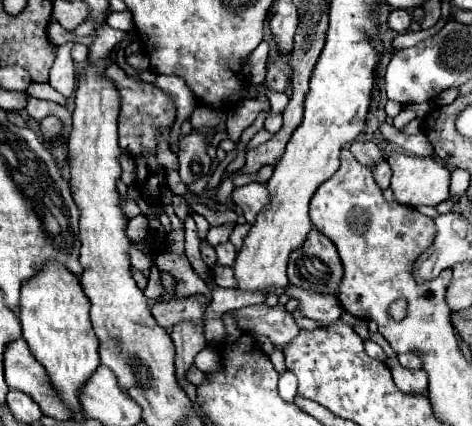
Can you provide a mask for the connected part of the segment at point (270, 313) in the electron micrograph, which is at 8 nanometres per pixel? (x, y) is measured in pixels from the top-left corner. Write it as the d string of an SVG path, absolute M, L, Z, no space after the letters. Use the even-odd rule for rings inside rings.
M259 303L229 313L235 317L241 331L247 331L249 335L265 335L277 349L285 349L285 345L289 345L297 335L295 319L285 309L285 305L269 307L265 303Z

